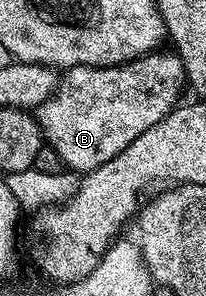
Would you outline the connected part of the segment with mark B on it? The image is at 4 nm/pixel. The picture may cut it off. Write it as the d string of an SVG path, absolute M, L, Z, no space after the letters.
M158 50L148 52L146 56L139 56L128 60L125 64L115 64L106 68L95 66L75 66L64 69L57 88L35 110L37 125L41 127L44 143L63 158L66 169L77 174L84 174L103 166L103 162L111 162L115 154L127 150L143 130L155 126L170 110L179 103L177 95L181 92L181 84L186 83L185 68L181 64L181 57L176 51Z

